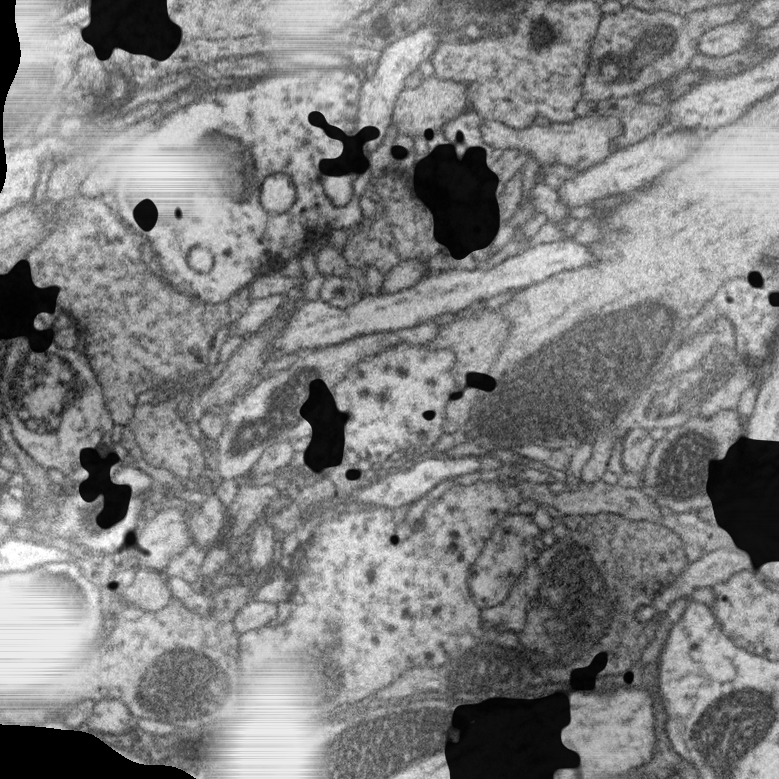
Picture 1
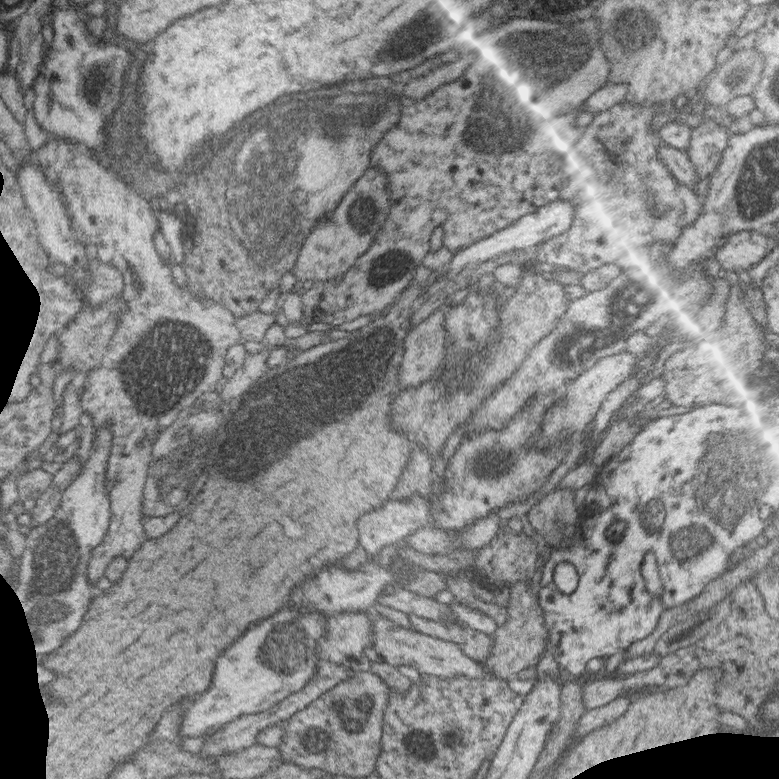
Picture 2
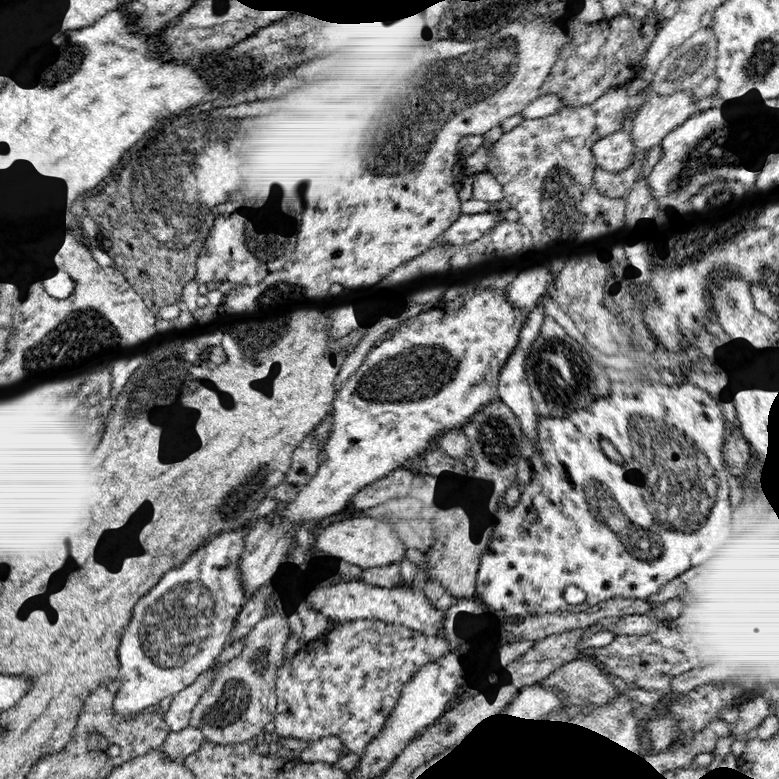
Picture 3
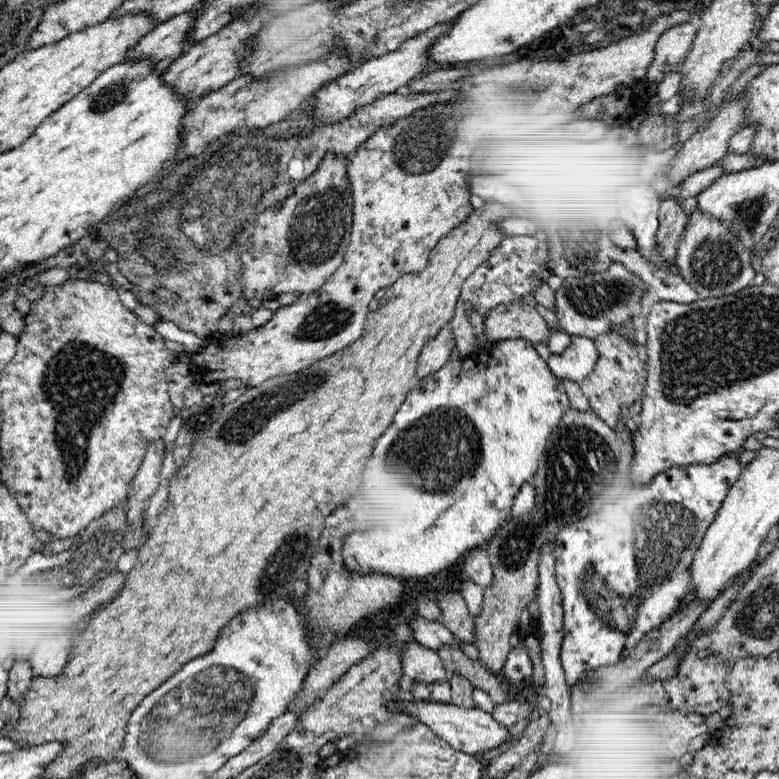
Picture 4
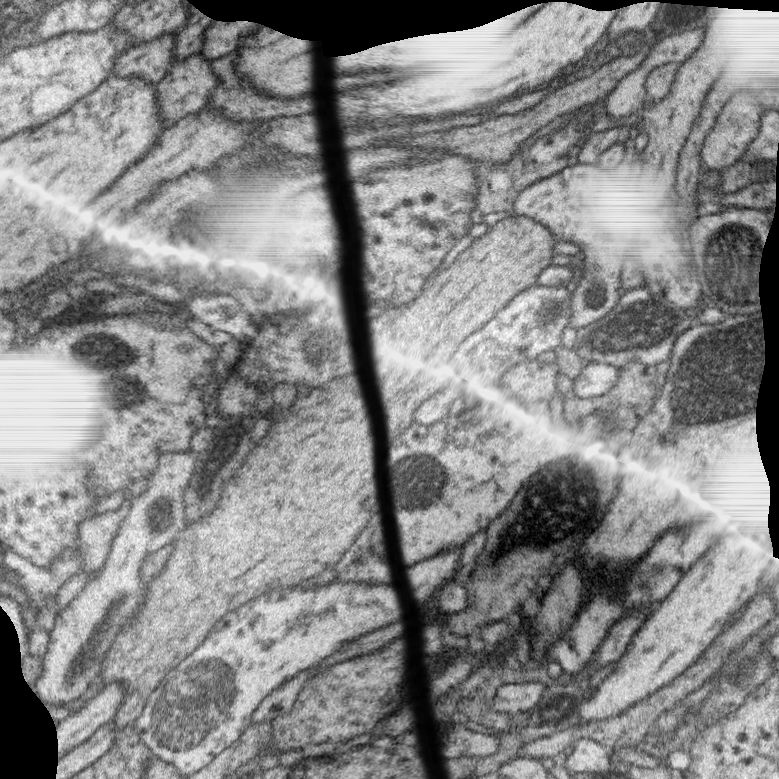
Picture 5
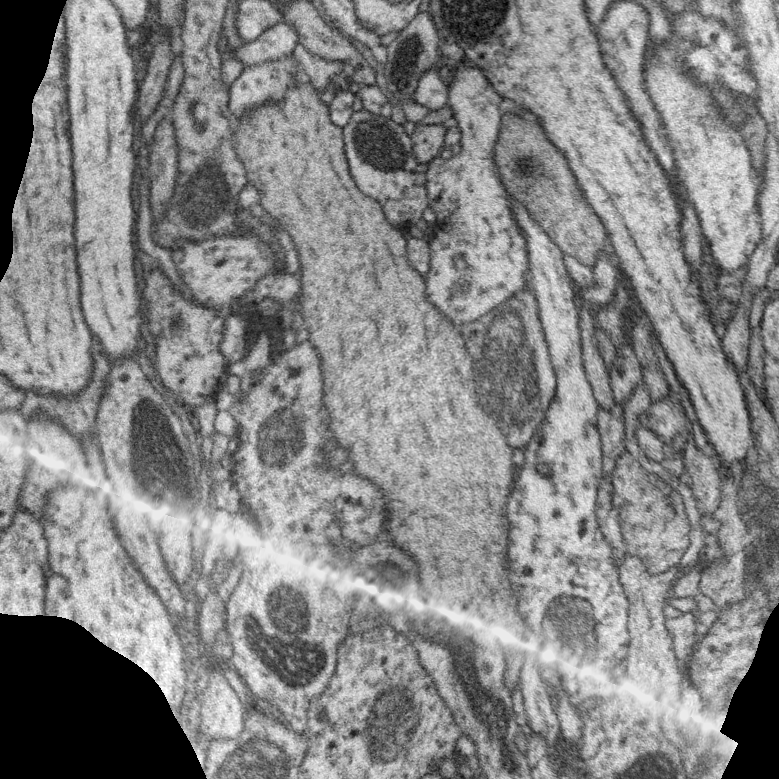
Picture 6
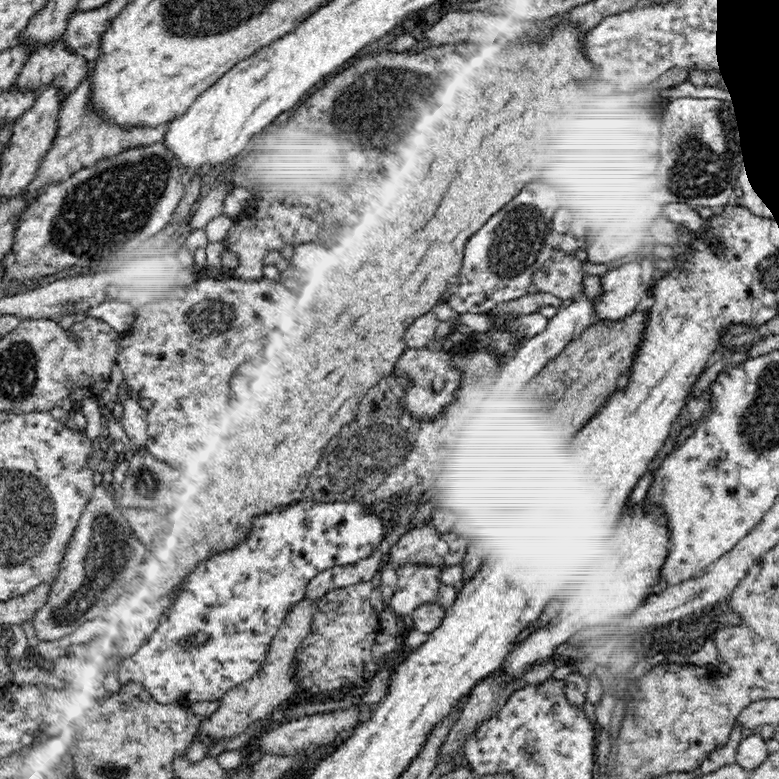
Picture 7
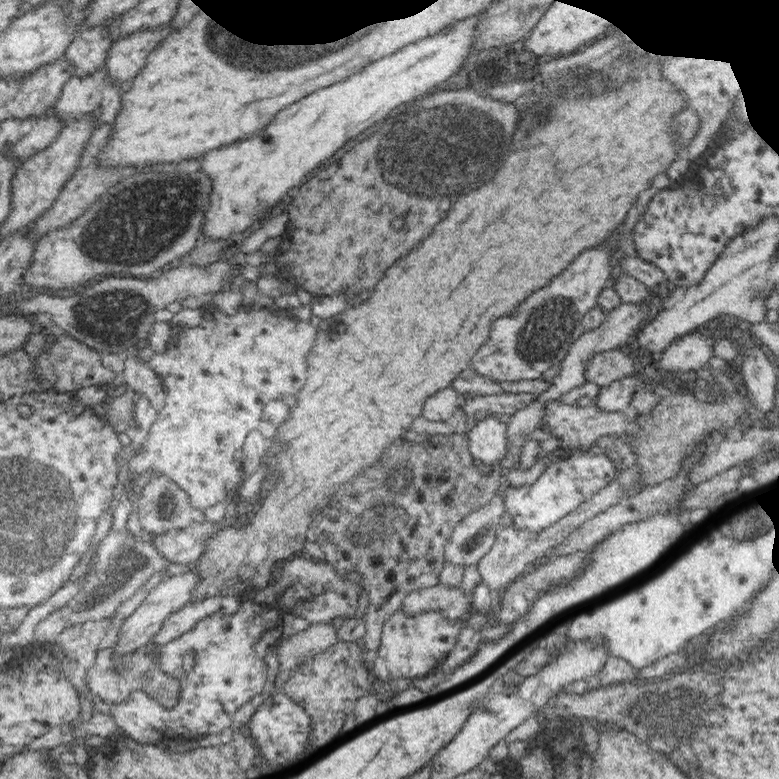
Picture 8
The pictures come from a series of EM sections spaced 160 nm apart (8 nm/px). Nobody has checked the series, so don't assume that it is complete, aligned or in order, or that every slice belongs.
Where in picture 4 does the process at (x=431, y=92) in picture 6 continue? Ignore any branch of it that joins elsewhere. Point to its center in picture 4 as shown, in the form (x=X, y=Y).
(x=584, y=351)

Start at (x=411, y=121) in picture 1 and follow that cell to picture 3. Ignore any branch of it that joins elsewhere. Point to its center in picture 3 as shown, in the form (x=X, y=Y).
(x=463, y=527)

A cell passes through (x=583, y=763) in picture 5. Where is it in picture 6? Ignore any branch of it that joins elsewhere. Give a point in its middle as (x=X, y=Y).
(x=714, y=164)

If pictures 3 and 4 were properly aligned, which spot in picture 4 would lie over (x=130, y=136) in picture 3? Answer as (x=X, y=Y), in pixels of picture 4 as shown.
(x=172, y=153)

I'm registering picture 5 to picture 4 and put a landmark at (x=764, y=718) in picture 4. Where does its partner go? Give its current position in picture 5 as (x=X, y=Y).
(x=725, y=778)

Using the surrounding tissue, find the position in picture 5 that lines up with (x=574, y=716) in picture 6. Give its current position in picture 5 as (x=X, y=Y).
(x=133, y=730)

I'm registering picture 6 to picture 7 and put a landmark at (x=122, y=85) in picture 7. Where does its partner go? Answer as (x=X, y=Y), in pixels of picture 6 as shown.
(x=64, y=406)

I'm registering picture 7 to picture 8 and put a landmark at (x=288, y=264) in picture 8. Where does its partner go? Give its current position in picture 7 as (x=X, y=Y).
(x=246, y=237)

